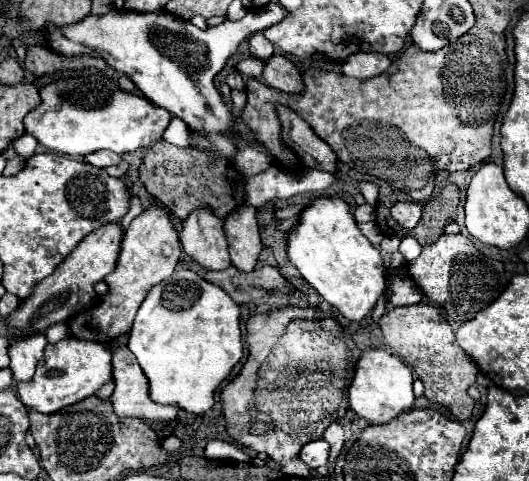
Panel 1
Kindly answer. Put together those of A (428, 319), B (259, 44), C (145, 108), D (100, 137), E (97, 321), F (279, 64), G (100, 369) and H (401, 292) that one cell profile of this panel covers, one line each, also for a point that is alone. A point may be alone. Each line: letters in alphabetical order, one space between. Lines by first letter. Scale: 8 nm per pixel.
A
B
C D
E
F
G
H

